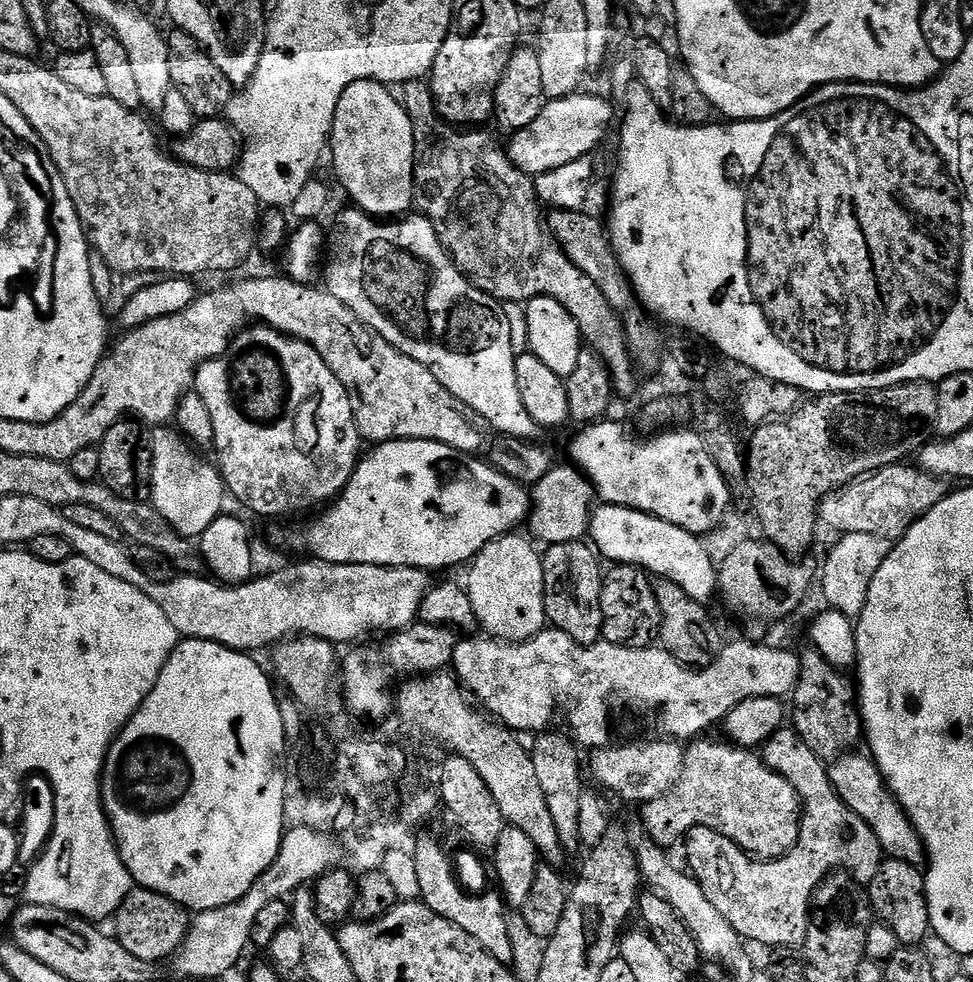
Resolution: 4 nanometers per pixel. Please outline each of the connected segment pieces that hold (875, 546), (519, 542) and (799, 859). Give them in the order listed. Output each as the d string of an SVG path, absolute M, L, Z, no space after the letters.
M843 533L840 540L828 552L824 560L824 577L819 577L818 584L824 587L824 600L833 612L840 612L849 618L859 617L866 606L866 598L870 590L870 582L874 574L878 574L878 566L886 562L892 553L893 541L882 538L878 534Z
M520 534L499 536L497 540L489 542L471 561L466 581L477 625L497 640L513 642L537 636L548 624L544 605L544 562L541 553L536 553L537 545L531 539L523 540L516 535Z
M791 726L779 728L762 746L762 755L766 766L770 766L775 772L780 772L794 786L794 790L800 796L800 833L798 842L785 856L777 856L774 860L767 862L753 858L749 853L743 852L733 840L718 834L709 828L692 828L688 835L683 837L684 852L688 855L687 867L691 875L702 886L702 894L710 898L714 910L734 926L734 930L745 941L756 944L765 944L768 950L776 947L794 947L799 949L806 938L808 929L808 910L812 907L812 895L816 887L831 873L843 870L861 886L868 885L878 874L880 865L886 857L874 830L842 802L838 790L834 790L832 780L828 777L828 769L825 761L820 759L806 742L802 742L799 732Z

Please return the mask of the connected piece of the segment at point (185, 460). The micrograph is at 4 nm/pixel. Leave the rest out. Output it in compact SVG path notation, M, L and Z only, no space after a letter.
M157 425L151 429L149 440L152 452L151 503L181 535L199 538L206 526L222 514L220 507L226 489L219 467L211 459L203 460L200 457L203 455L175 427Z

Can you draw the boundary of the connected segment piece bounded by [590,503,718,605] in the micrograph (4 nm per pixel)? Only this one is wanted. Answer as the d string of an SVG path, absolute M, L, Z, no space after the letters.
M601 503L590 517L590 540L605 561L612 560L608 562L613 565L633 564L653 577L674 582L674 586L682 586L699 604L707 605L708 599L717 595L718 564L715 559L712 561L709 545L701 537L662 518L617 504Z

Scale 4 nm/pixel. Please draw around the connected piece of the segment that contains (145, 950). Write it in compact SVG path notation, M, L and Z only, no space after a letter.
M136 886L116 911L114 923L116 941L126 946L126 950L130 950L134 958L164 962L176 955L180 944L186 938L190 916L184 905L176 904L170 898L152 892L149 888Z

